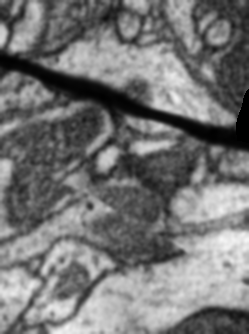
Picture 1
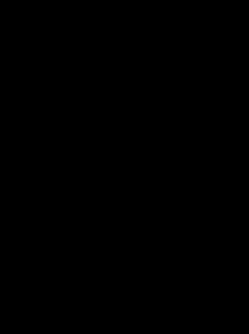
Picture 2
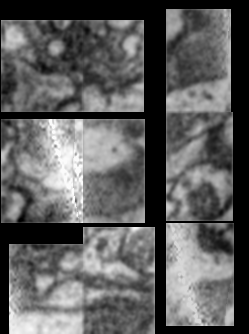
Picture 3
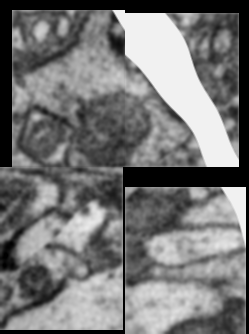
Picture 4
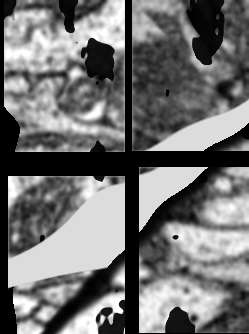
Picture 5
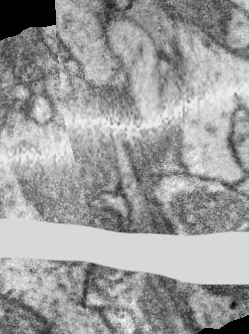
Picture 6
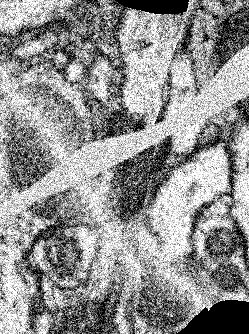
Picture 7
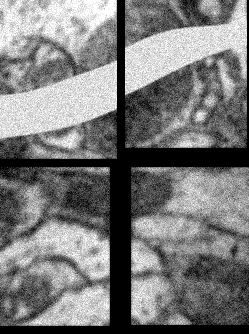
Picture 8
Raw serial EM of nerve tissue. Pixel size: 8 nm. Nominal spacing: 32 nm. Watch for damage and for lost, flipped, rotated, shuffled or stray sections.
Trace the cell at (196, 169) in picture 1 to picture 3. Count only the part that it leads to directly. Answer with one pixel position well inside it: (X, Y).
(45, 281)

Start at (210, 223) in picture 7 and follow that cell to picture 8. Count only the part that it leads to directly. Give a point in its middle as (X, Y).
(32, 291)

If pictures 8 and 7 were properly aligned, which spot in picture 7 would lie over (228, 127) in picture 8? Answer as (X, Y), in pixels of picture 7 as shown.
(90, 49)

